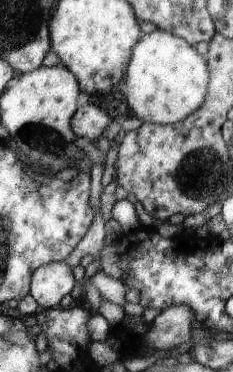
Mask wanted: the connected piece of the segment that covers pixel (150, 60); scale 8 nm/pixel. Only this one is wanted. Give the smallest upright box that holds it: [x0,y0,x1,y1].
[123,30,209,124]

